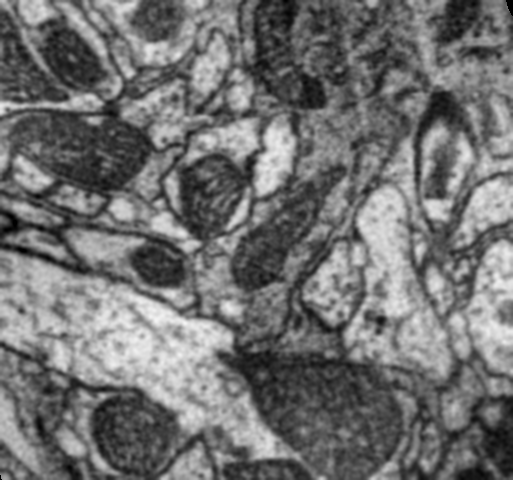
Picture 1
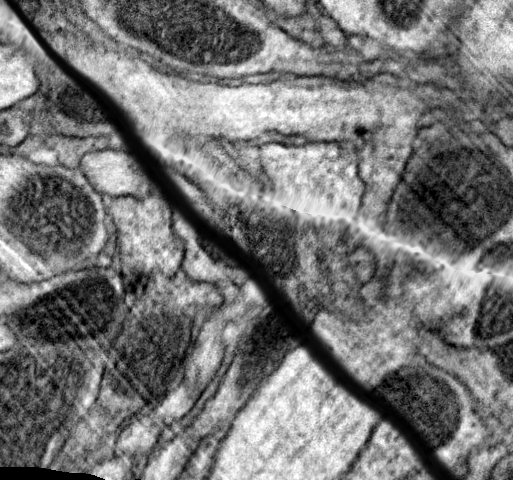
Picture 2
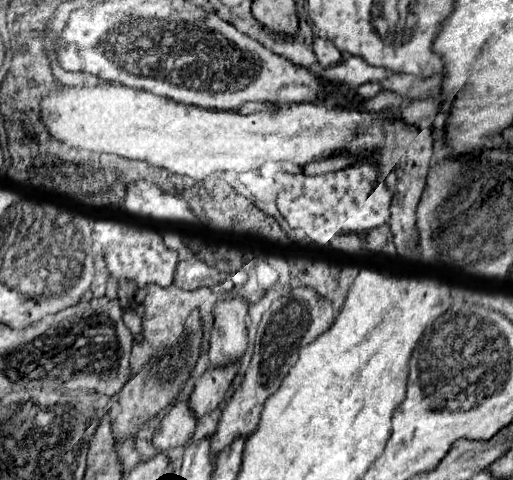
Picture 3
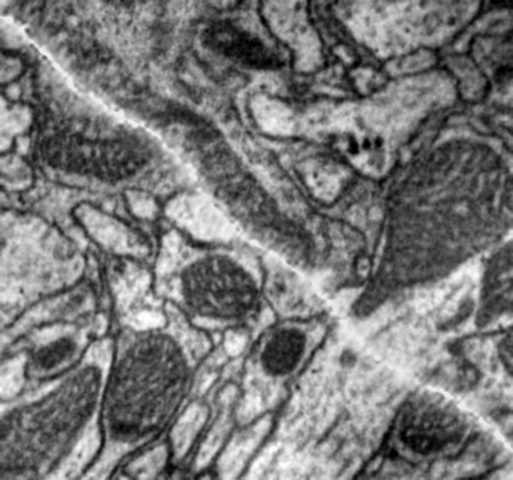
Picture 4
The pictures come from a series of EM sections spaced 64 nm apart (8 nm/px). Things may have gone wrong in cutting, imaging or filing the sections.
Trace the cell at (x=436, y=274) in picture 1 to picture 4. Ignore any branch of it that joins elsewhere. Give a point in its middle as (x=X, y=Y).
(x=364, y=79)

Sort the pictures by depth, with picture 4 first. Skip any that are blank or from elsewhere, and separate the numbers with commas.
4, 1, 2, 3

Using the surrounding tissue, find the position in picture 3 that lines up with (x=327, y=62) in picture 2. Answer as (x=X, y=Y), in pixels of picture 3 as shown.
(x=328, y=86)

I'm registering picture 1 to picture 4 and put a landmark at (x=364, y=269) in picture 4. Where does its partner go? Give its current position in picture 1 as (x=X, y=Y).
(x=256, y=346)

